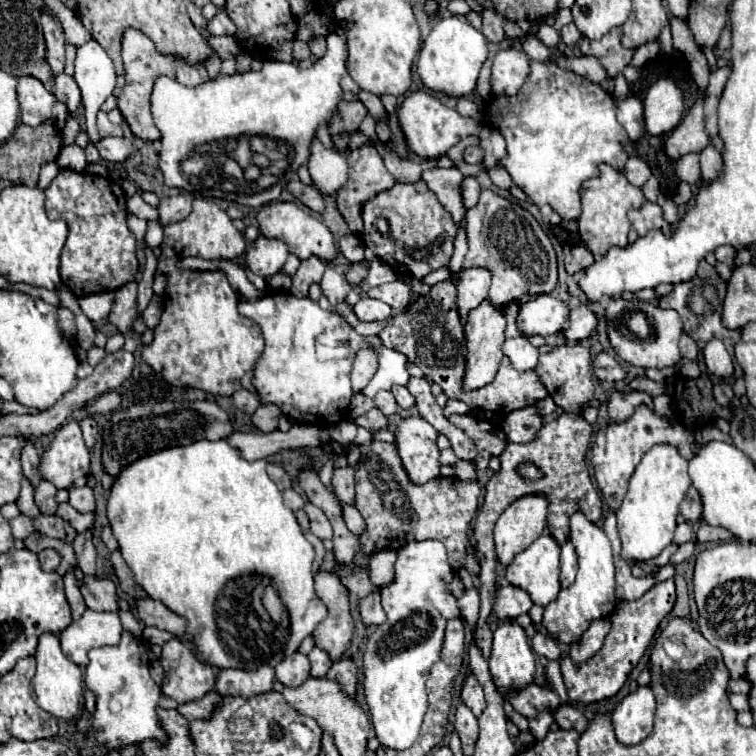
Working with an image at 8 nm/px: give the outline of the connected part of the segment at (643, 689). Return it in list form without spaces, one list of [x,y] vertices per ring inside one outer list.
[[[639,686],[623,698],[611,718],[619,742],[631,746],[645,740],[653,730],[655,718],[655,694],[651,686]]]

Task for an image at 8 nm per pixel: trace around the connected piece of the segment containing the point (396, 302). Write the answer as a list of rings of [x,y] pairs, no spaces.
[[[393,280],[393,282],[387,282],[387,284],[383,284],[383,286],[377,286],[377,288],[369,290],[369,292],[363,294],[363,296],[383,300],[383,302],[389,304],[393,310],[403,312],[403,310],[409,306],[411,290],[409,290],[409,286],[407,286],[403,280]]]

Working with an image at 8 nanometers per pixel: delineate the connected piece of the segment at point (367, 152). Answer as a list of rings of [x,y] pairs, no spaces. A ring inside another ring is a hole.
[[[361,146],[357,150],[349,150],[347,152],[347,162],[349,162],[349,180],[347,184],[339,190],[337,194],[337,208],[343,214],[345,222],[349,224],[349,230],[353,234],[361,234],[363,230],[363,218],[361,218],[361,204],[365,200],[369,200],[373,194],[381,192],[381,190],[389,190],[395,184],[395,178],[389,174],[389,170],[385,168],[385,162],[381,158],[381,154],[375,150],[375,146]]]

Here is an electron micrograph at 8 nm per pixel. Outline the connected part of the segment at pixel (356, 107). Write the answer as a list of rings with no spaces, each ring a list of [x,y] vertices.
[[[341,102],[339,104],[339,116],[333,118],[333,124],[329,126],[329,132],[333,136],[345,132],[345,134],[353,134],[359,130],[361,120],[365,118],[367,108],[363,106],[363,102]]]

